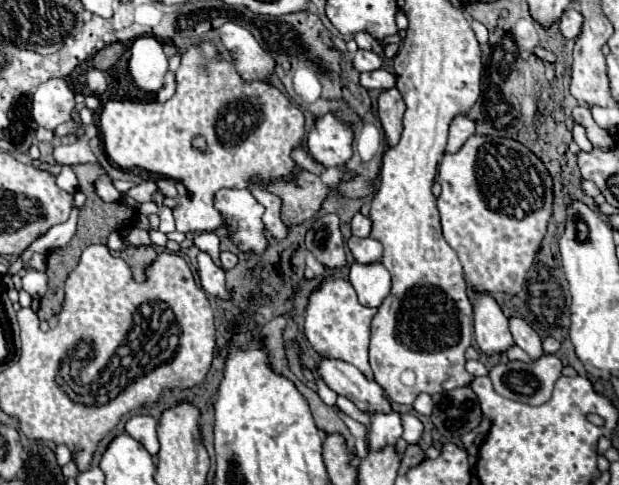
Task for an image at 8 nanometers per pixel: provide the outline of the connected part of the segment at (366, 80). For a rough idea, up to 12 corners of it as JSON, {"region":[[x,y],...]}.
{"region":[[367,71],[359,75],[365,89],[389,89],[395,77],[385,71]]}

